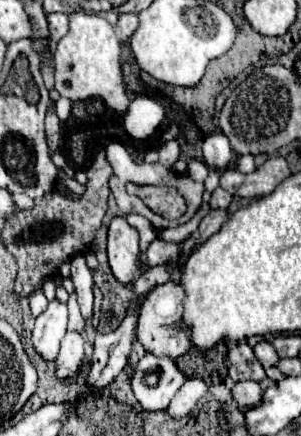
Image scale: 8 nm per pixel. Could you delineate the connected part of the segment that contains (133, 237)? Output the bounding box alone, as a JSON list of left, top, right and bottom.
[107,217,139,283]

